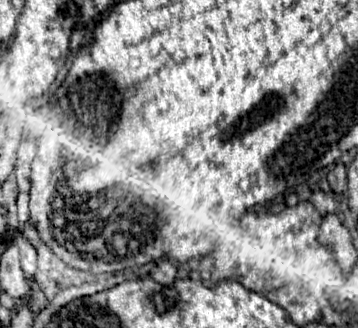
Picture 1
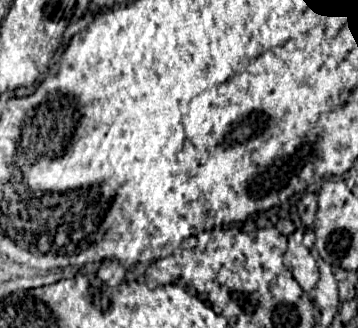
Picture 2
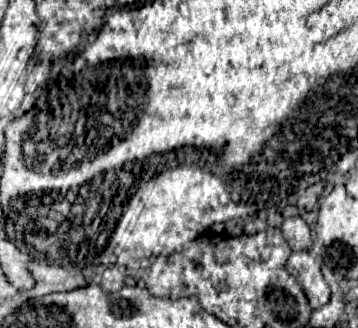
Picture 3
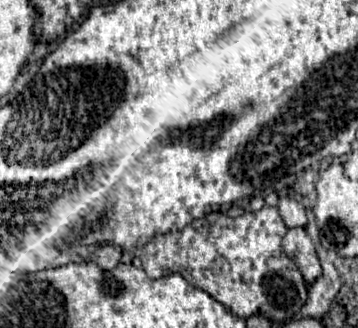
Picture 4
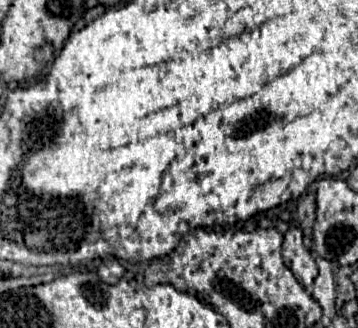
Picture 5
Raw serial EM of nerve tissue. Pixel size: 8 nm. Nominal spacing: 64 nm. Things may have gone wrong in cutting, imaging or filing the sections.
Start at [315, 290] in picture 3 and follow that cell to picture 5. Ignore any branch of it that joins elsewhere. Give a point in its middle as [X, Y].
[295, 256]

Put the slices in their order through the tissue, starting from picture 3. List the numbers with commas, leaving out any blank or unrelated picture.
3, 4, 1, 2, 5

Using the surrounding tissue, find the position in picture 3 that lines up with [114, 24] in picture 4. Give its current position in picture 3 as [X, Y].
[128, 29]

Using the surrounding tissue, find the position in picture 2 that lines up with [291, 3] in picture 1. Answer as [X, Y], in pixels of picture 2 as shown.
[277, 27]

